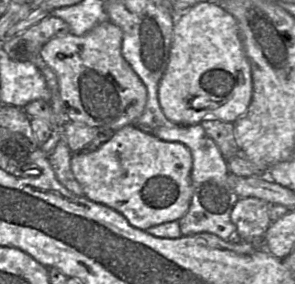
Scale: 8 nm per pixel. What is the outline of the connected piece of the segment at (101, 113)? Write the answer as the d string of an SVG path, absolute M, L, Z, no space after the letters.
M110 20L94 26L83 36L67 33L52 37L39 56L56 74L66 119L113 132L136 122L147 92L139 76L121 54L123 32Z

